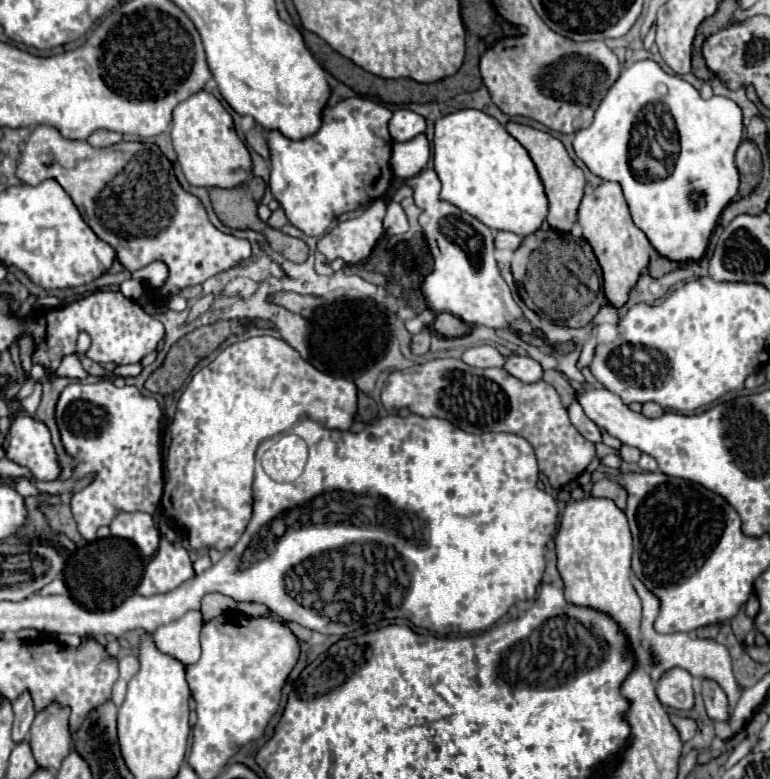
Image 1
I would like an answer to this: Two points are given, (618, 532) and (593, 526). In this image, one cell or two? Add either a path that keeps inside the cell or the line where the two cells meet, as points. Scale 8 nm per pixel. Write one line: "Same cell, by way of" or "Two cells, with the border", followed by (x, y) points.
Same cell, by way of (606, 530)

